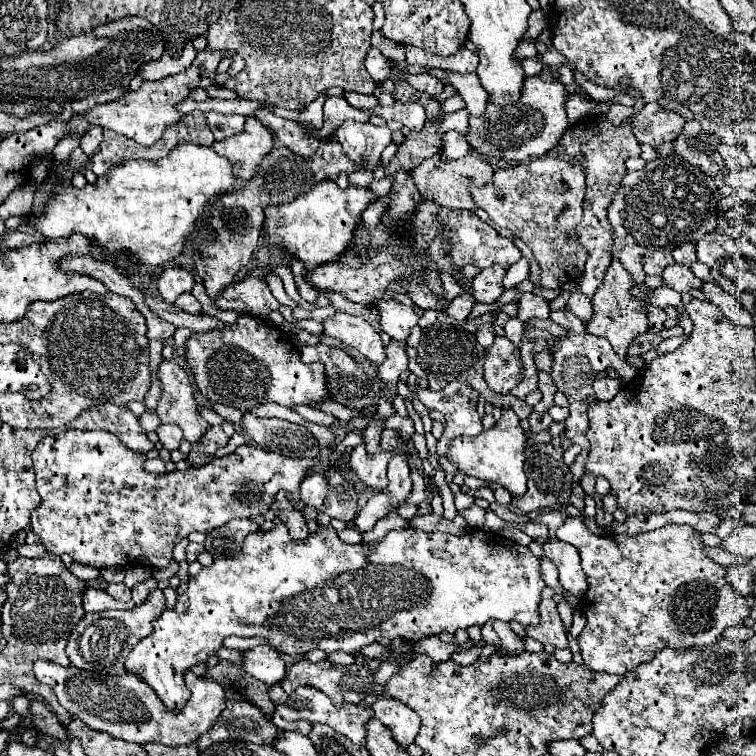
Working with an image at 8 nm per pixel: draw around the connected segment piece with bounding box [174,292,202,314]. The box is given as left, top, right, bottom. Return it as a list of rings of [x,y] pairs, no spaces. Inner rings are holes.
[[[190,292],[188,294],[182,294],[178,298],[178,302],[174,302],[174,306],[180,308],[180,310],[184,310],[184,312],[188,312],[188,314],[196,314],[198,310],[202,310],[202,306],[198,304],[198,300]]]

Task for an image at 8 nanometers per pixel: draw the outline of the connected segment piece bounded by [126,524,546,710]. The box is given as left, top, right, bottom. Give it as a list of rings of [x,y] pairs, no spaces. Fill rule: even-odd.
[[[278,524],[270,532],[250,534],[242,554],[234,558],[216,556],[212,566],[192,576],[188,588],[178,592],[176,606],[164,610],[160,620],[154,622],[154,632],[132,648],[126,658],[126,670],[150,684],[168,710],[180,710],[191,696],[188,686],[184,686],[184,673],[214,656],[228,636],[260,636],[270,640],[282,654],[304,656],[314,648],[326,654],[338,650],[358,652],[380,636],[416,642],[440,632],[454,634],[470,626],[484,626],[488,620],[516,620],[524,628],[538,626],[540,592],[546,586],[538,572],[538,564],[538,558],[528,546],[520,546],[518,542],[486,530],[452,536],[404,528],[392,530],[372,544],[344,544],[332,526],[320,528],[318,534],[308,536],[304,542],[296,542],[290,538],[288,528]]]

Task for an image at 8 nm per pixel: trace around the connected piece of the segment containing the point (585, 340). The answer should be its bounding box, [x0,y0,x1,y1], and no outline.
[550,332,622,482]

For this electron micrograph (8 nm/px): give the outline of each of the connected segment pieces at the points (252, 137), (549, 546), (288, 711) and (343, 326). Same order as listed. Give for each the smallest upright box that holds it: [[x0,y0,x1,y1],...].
[[214,118,274,180],[544,540,588,598],[276,686,372,744],[324,312,386,364]]

